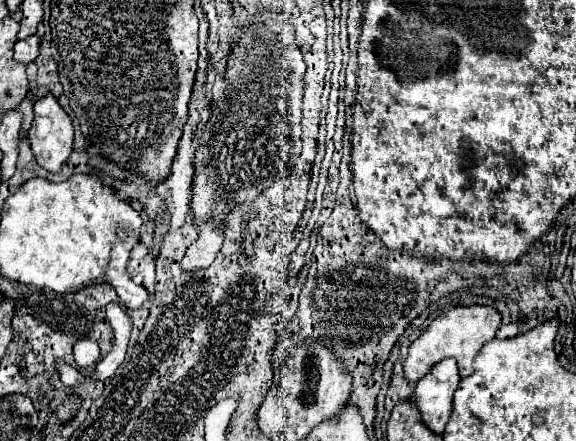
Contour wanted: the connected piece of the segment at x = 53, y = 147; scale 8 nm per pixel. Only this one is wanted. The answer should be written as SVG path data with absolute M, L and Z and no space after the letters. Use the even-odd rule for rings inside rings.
M53 95L35 103L35 119L27 131L35 161L51 173L59 173L73 151L73 121Z

